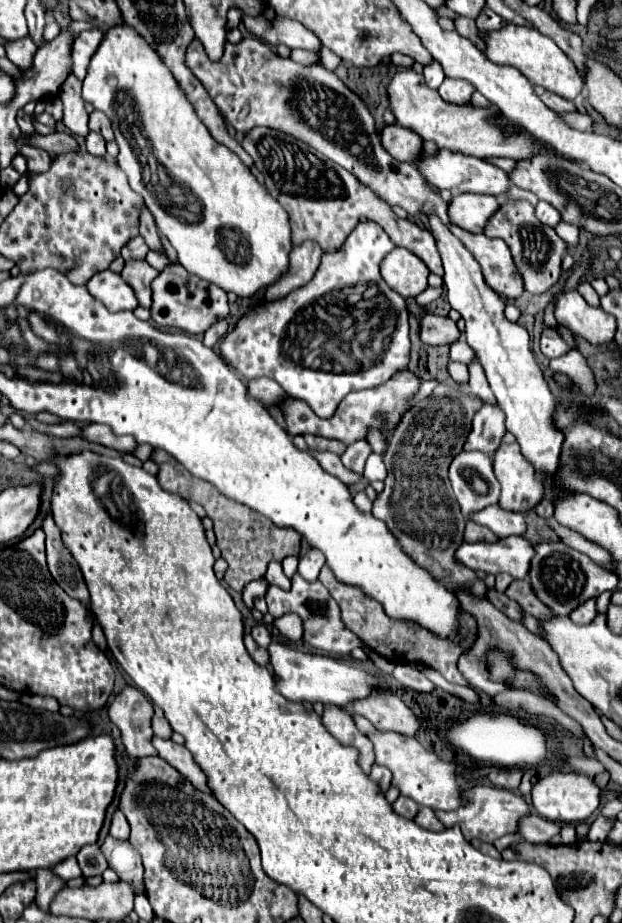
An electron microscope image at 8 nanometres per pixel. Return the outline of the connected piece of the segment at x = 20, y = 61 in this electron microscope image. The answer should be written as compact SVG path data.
M30 35L22 39L6 40L4 45L8 59L18 65L19 69L29 69L32 65L32 59L37 51L34 39Z

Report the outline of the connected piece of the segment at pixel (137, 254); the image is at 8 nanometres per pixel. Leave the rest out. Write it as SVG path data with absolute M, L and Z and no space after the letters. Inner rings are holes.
M138 235L138 237L130 239L130 243L126 243L126 247L122 247L122 253L120 255L126 261L130 261L130 259L144 259L146 253L148 253L148 247L146 247L144 239Z

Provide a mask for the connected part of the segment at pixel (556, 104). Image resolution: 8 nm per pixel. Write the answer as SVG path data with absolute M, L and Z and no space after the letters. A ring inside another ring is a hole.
M538 89L536 95L538 95L548 107L552 107L552 109L558 111L558 113L570 113L570 111L576 111L576 107L574 107L572 101L562 99L560 95L554 95L554 93L550 93L550 91L542 91L542 89Z

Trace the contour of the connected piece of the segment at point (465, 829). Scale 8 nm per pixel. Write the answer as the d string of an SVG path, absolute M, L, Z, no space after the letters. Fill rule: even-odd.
M478 785L478 787L468 789L464 795L468 797L468 805L460 807L456 811L436 811L436 815L442 823L446 823L446 827L460 825L466 841L480 839L480 841L486 841L486 843L494 843L496 839L500 839L506 833L516 833L518 827L520 827L520 819L530 815L528 803L512 791Z

